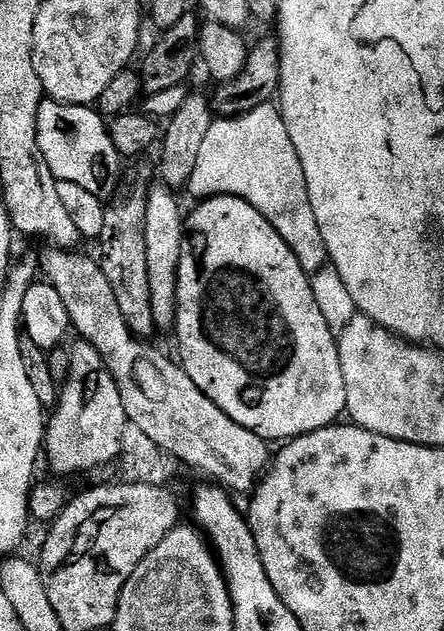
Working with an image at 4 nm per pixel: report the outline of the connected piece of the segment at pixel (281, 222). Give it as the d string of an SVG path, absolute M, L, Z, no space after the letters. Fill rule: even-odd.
M273 103L256 106L256 110L243 116L218 118L211 123L200 145L200 154L196 154L188 192L197 198L235 196L251 204L273 226L276 234L288 242L302 269L313 274L310 276L312 294L324 322L333 330L341 330L354 317L356 309L348 288L335 268L327 266L324 238L320 238L316 214L312 214L304 166L300 166L292 138L288 138L282 113ZM324 266L326 268L322 268Z

